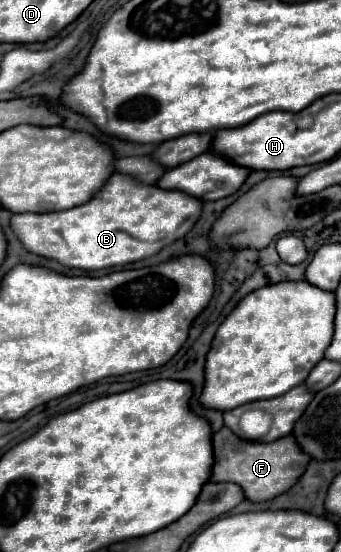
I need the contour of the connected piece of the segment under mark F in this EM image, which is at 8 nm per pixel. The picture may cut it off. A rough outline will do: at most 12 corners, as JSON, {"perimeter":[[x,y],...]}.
{"perimeter":[[214,433],[212,481],[266,501],[298,483],[312,457],[294,435]]}

